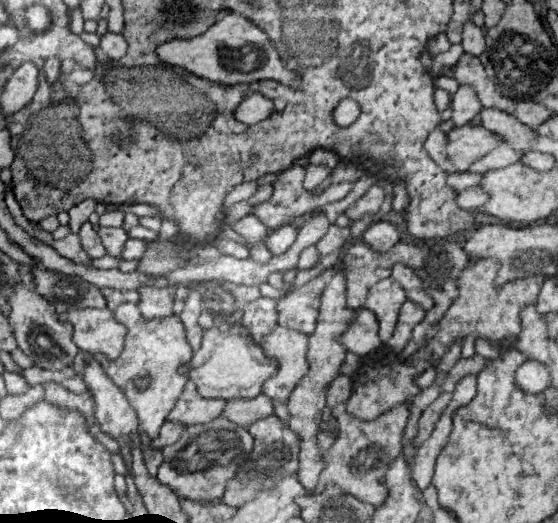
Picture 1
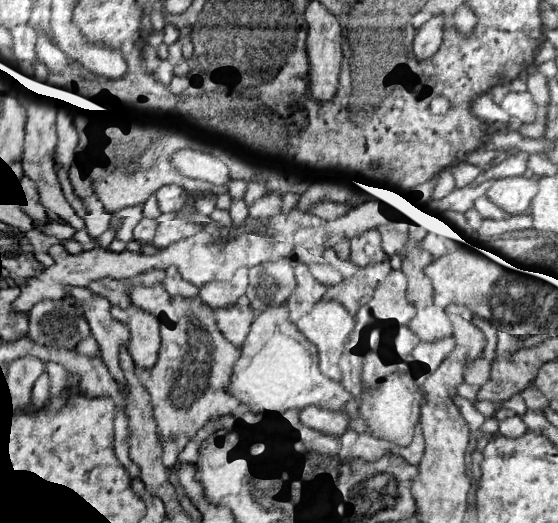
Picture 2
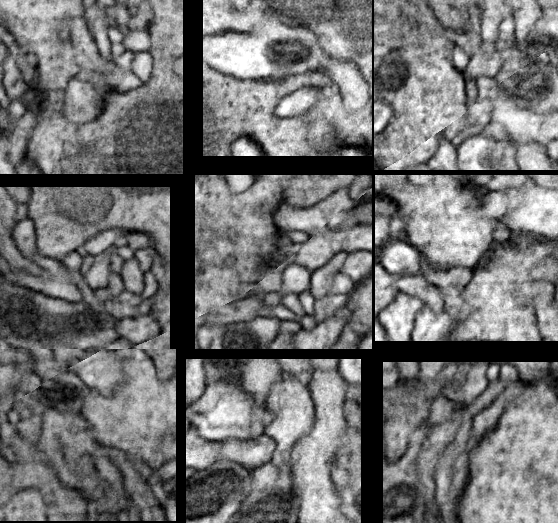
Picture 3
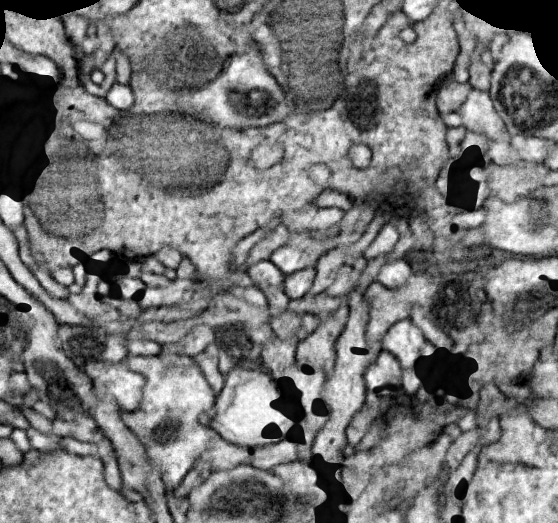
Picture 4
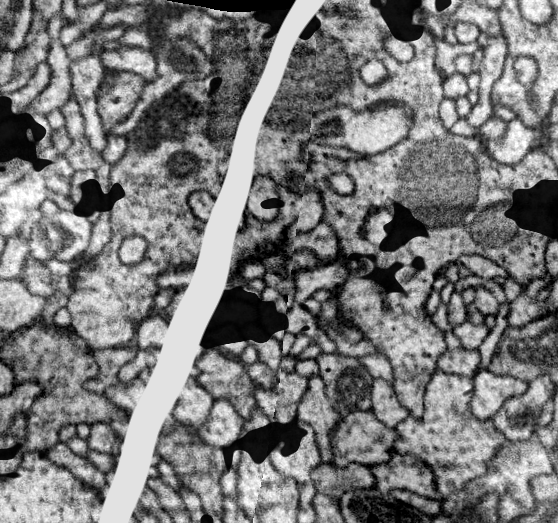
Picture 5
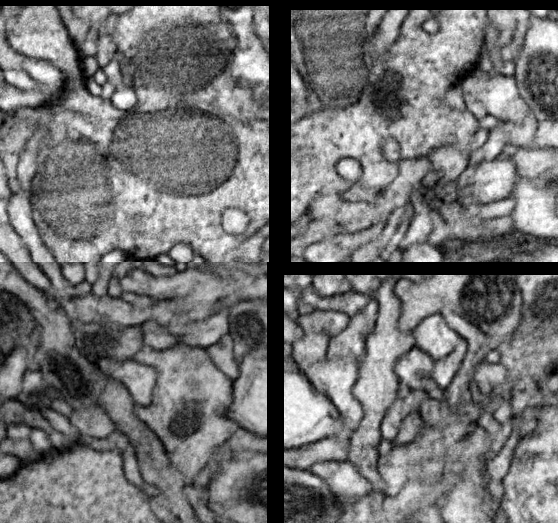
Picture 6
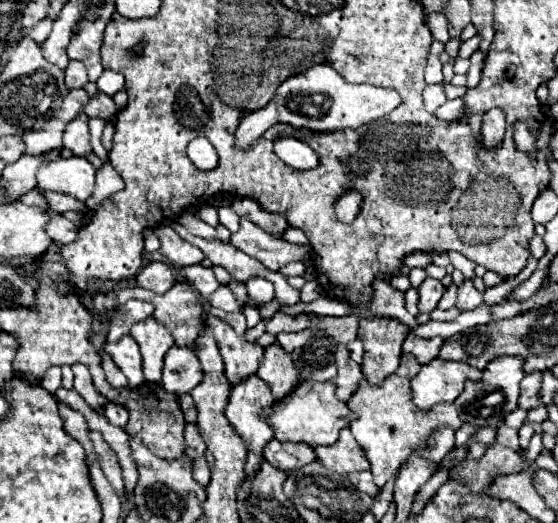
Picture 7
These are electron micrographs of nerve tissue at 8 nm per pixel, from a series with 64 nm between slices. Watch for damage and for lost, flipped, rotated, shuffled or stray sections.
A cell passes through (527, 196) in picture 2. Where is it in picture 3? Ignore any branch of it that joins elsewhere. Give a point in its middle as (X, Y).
(489, 157)

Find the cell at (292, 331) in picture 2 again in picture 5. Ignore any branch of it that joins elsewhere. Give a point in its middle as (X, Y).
(361, 438)

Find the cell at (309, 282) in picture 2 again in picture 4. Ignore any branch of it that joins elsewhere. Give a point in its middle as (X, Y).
(279, 355)

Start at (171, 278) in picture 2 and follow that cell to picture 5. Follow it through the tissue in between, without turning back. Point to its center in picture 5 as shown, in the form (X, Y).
(460, 362)

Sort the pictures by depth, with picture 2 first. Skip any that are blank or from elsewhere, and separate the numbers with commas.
2, 6, 4, 1, 7, 3, 5

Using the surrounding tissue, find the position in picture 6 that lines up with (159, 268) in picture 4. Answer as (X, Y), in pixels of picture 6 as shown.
(169, 262)

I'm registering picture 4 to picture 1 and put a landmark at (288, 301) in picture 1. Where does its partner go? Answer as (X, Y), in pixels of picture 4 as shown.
(307, 345)

